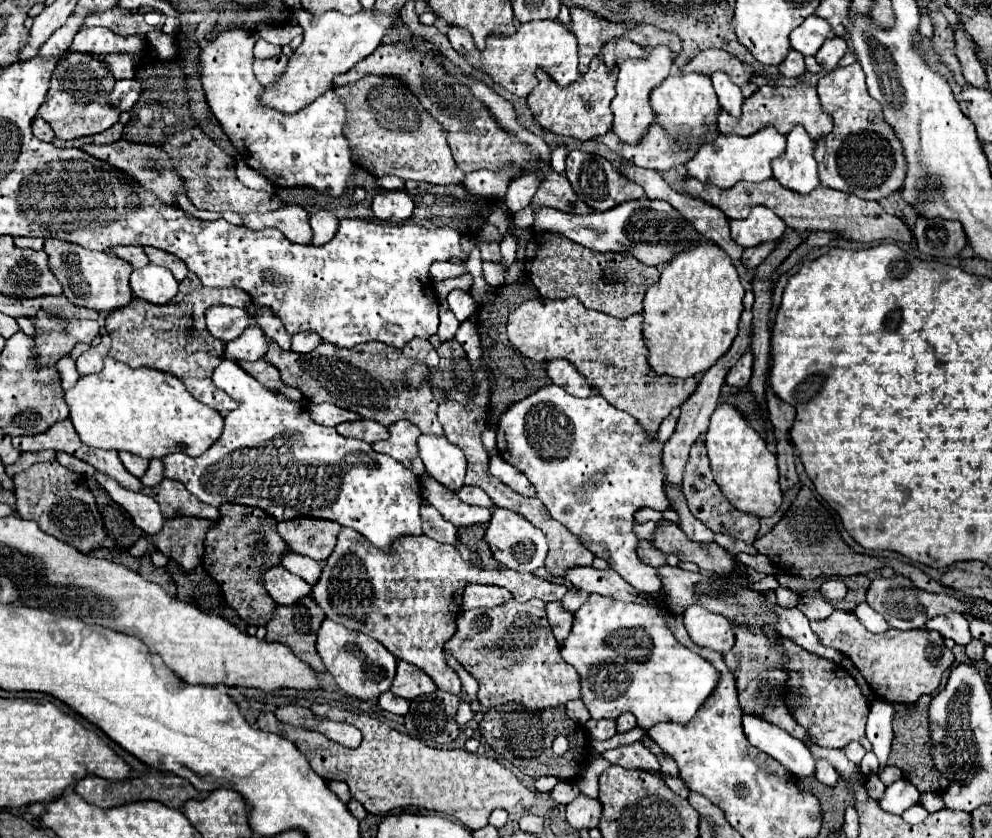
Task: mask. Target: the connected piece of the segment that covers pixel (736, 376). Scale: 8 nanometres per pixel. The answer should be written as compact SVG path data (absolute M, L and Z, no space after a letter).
M747 350L747 352L737 360L737 364L729 370L729 374L727 374L727 384L737 386L737 388L743 388L743 386L749 384L751 372L753 372L753 354L751 354L751 350Z

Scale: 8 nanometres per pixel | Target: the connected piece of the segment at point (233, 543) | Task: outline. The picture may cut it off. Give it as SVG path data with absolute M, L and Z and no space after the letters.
M221 504L221 520L217 526L209 528L205 538L203 568L219 582L225 602L251 626L265 626L273 616L275 602L267 594L263 576L273 566L281 564L289 546L277 534L277 520L269 518L265 510L241 504Z

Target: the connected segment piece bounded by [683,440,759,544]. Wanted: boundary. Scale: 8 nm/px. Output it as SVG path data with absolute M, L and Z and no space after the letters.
M697 440L693 446L691 446L691 452L689 452L689 460L687 460L687 466L685 466L685 474L683 474L683 494L687 498L687 504L689 504L689 510L713 532L723 532L723 534L729 534L729 536L735 536L747 544L753 544L755 542L755 536L757 536L757 530L759 530L759 518L757 516L751 516L751 514L745 514L745 512L737 512L737 508L721 494L717 482L713 480L713 474L711 474L711 466L709 466L709 456L707 456L707 450L705 450L705 444L701 440Z

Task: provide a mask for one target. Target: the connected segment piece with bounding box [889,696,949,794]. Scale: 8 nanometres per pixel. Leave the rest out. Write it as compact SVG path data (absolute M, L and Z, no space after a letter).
M921 696L915 704L891 704L895 716L893 716L893 746L889 764L905 770L907 774L903 774L903 778L909 780L919 792L941 794L945 788L949 788L949 780L933 766L931 760L933 744L929 738L929 704L931 696Z

